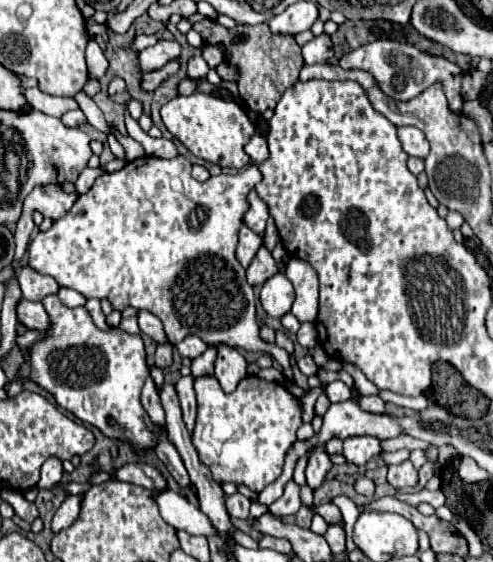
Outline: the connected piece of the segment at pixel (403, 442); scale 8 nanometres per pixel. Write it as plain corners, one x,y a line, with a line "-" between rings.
397,435
397,437
391,437
391,439
381,439
381,447
385,451
399,451
399,449
427,449
427,443
421,441
421,439
415,439
411,435

